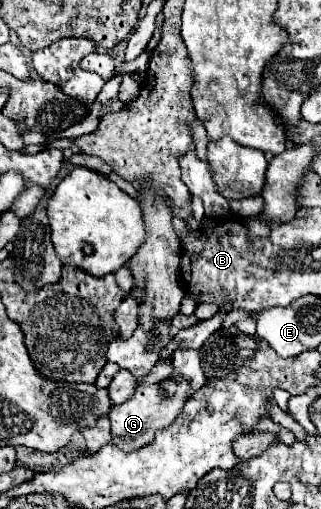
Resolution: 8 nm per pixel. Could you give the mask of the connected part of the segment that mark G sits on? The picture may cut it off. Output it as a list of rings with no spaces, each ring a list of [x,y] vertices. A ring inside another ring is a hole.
[[[165,379],[149,387],[139,387],[129,401],[113,407],[109,413],[113,445],[117,445],[121,451],[133,451],[141,449],[143,445],[149,445],[157,429],[173,423],[173,417],[181,413],[181,405],[185,405],[189,395],[191,395],[189,385],[185,385],[185,381],[173,381],[173,379]]]

